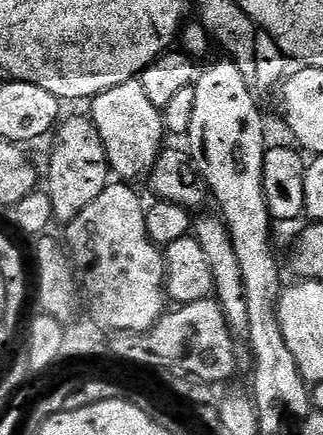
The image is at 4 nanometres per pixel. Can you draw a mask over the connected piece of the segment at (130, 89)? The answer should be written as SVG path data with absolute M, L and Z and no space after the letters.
M138 79L105 90L105 94L90 101L89 115L101 134L101 142L107 151L107 160L111 163L112 173L120 181L136 182L150 177L151 171L159 160L159 153L164 147L163 113L152 102L145 92L145 86Z

